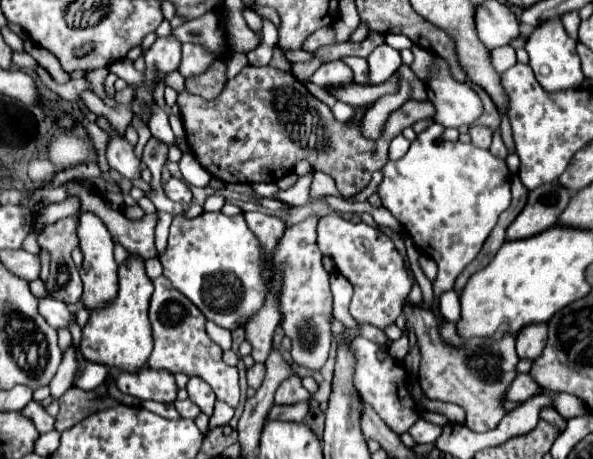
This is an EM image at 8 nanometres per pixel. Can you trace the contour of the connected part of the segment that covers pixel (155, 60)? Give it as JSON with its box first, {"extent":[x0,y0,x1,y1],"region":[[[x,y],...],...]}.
{"extent":[144,34,180,88],"region":[[[172,34],[166,38],[156,38],[156,42],[146,50],[144,60],[146,60],[146,82],[152,88],[152,78],[154,78],[154,70],[166,74],[178,68],[180,64],[180,40],[176,40]]]}

